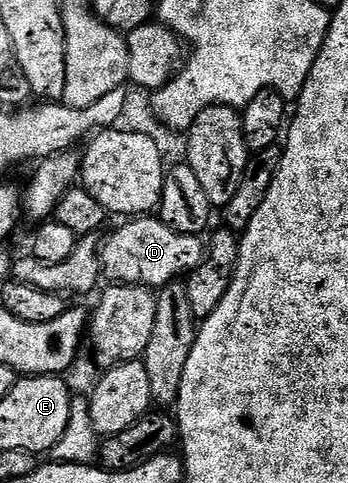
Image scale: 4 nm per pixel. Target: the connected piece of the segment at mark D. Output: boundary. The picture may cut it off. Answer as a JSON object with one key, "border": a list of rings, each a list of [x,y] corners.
{"border":[[[131,217],[101,243],[101,271],[111,283],[140,283],[162,289],[201,265],[205,243],[198,235],[177,233],[158,217]]]}

